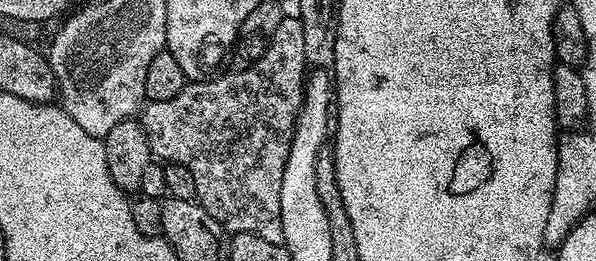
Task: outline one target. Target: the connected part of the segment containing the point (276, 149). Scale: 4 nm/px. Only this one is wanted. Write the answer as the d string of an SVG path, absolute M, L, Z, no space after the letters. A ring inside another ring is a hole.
M283 17L280 27L276 27L276 35L272 35L272 43L268 43L268 51L264 51L264 55L256 63L252 63L252 67L226 71L221 75L215 75L201 81L190 81L182 88L180 95L176 95L176 99L152 101L141 110L140 124L144 135L148 139L148 147L151 154L157 160L159 157L162 163L179 164L189 170L195 179L197 200L204 207L204 211L208 211L211 222L217 228L225 229L227 234L251 233L252 235L260 235L260 239L265 239L267 243L282 244L284 223L280 219L280 183L284 183L284 163L288 159L288 151L294 138L294 125L298 122L298 112L302 110L302 94L307 80L308 66L304 55L304 27L302 26L302 20L299 17Z

